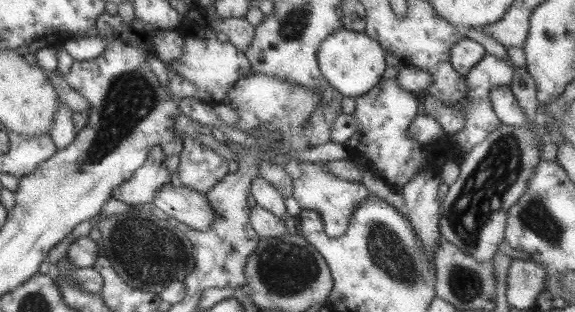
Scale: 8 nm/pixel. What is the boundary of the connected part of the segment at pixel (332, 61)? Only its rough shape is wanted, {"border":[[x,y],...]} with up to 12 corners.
{"border":[[331,32],[317,53],[325,80],[343,96],[384,78],[386,50],[364,33]]}

